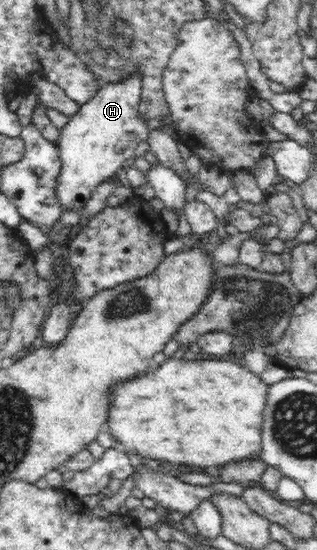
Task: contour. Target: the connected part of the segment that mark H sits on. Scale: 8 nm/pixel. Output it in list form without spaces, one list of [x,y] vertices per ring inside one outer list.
[[[134,73],[124,82],[107,84],[100,88],[90,101],[83,103],[80,109],[70,116],[70,121],[66,123],[66,126],[60,130],[58,153],[61,168],[57,177],[58,185],[55,186],[55,197],[58,198],[58,203],[64,214],[83,208],[103,181],[115,176],[116,172],[124,167],[125,162],[136,156],[146,145],[151,131],[146,126],[147,121],[142,120],[138,113],[141,87],[142,82],[138,73]]]

